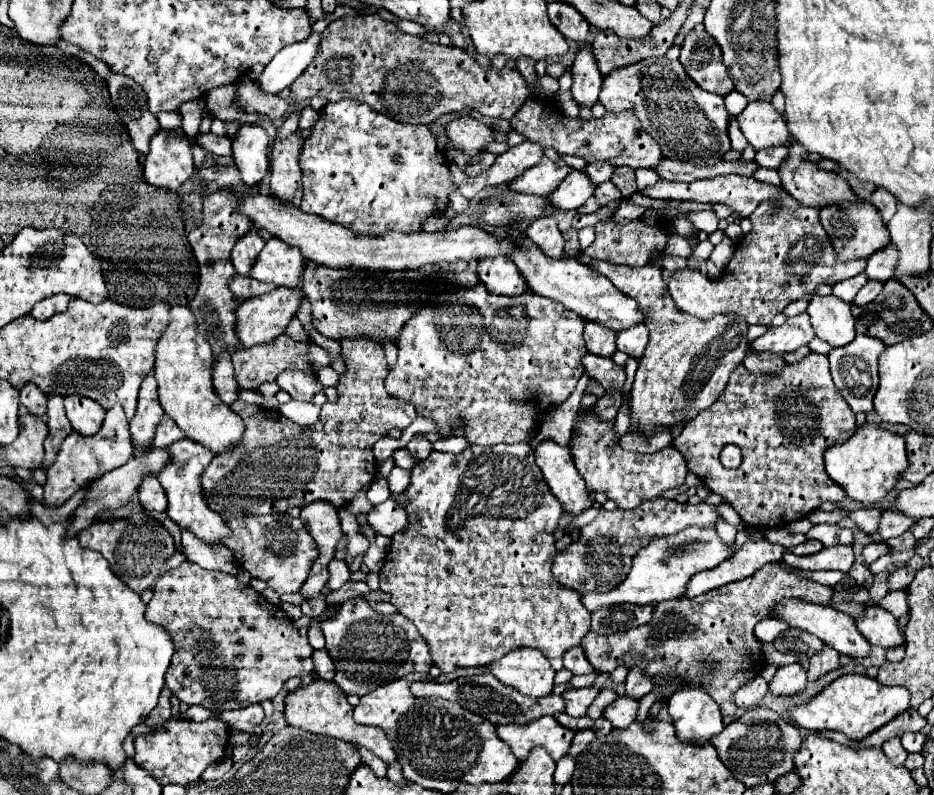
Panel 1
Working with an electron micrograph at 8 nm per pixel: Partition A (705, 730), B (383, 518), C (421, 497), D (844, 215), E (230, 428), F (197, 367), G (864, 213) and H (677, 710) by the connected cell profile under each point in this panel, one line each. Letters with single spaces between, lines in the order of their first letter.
A H
B
C
D G
E F

